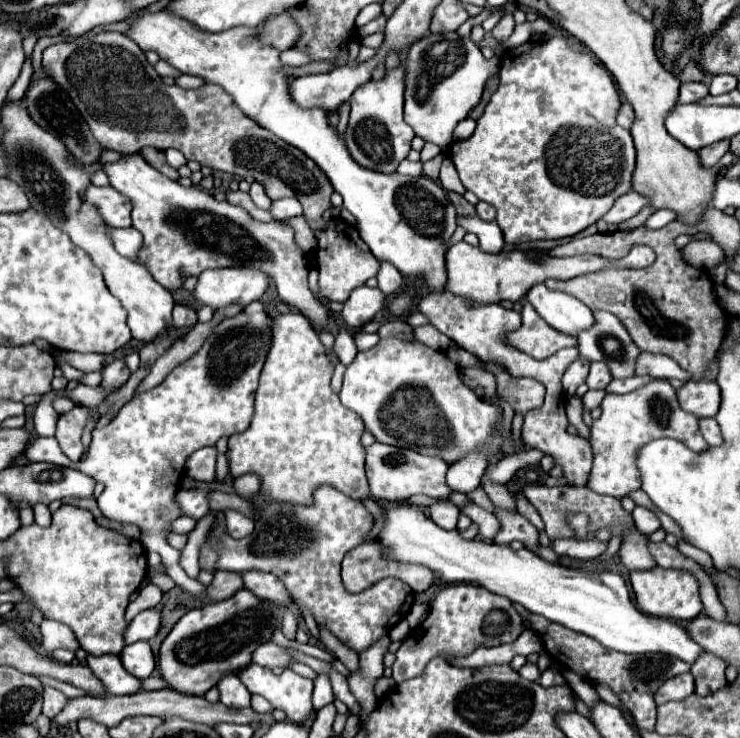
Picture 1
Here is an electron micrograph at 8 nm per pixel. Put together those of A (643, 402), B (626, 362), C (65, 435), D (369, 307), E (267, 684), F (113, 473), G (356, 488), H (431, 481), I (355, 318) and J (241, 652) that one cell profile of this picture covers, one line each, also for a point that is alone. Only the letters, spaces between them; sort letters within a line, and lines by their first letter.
A
B
C
D I
E
F
G
H
J

